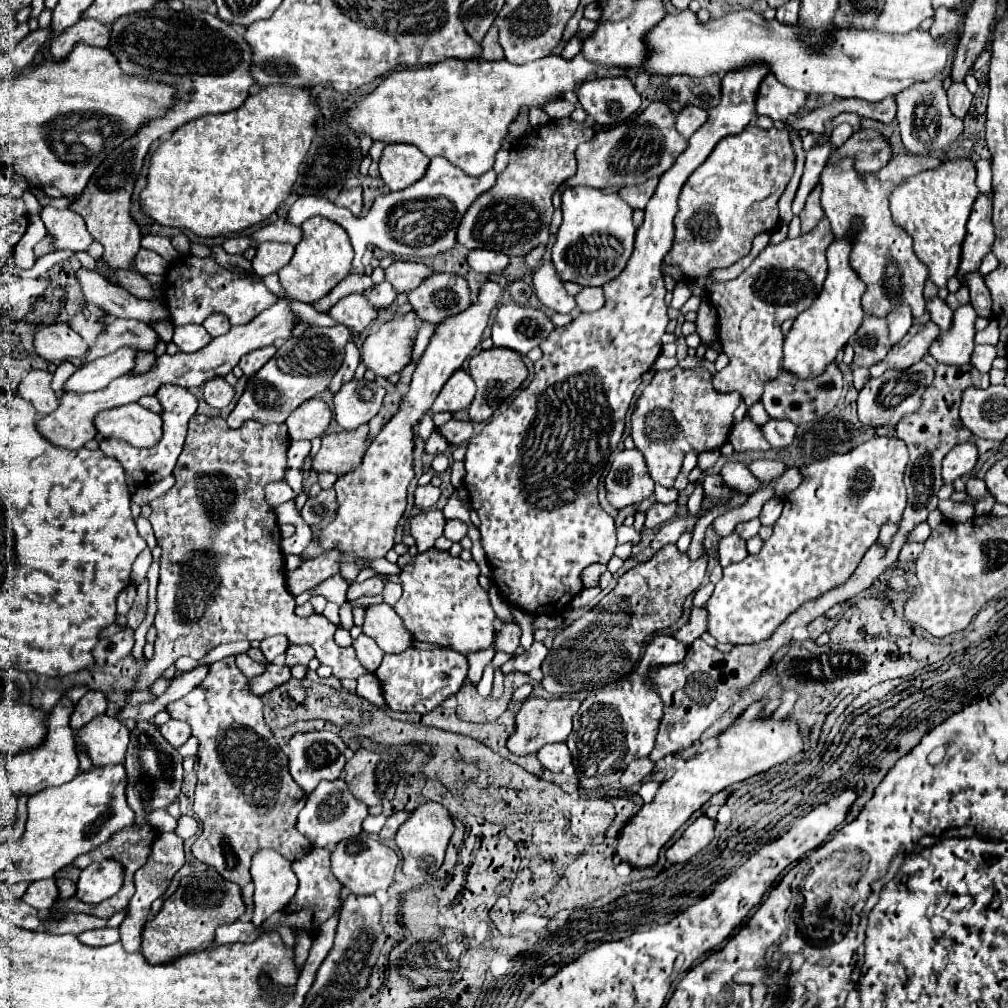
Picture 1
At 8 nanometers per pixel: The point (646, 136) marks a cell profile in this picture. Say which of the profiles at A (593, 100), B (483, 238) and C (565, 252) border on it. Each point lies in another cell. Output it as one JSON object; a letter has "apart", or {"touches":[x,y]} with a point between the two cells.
{"A":{"touches":[625,120]},"B":{"touches":[574,173]},"C":{"touches":[576,185]}}

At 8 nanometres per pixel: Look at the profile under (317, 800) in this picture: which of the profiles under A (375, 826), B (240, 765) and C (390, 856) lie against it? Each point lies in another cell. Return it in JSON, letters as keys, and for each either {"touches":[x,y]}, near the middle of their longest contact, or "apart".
{"A":{"touches":[362,823]},"B":{"touches":[296,823]},"C":{"touches":[346,839]}}

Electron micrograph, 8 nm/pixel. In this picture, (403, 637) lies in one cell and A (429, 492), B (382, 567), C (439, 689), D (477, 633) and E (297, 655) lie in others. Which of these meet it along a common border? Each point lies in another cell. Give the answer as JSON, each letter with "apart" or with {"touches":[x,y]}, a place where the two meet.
{"A":"apart","B":"apart","C":{"touches":[397,652]},"D":{"touches":[402,623]},"E":"apart"}

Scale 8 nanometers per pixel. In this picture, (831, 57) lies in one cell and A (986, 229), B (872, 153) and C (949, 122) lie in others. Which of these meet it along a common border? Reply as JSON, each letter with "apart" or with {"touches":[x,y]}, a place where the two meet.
{"A":"apart","B":"apart","C":{"touches":[926,81]}}

